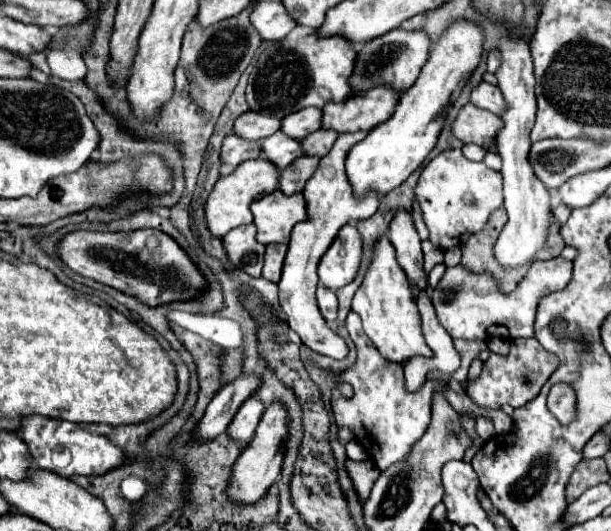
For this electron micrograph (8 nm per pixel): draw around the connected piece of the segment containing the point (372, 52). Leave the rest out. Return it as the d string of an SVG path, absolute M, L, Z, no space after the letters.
M393 29L381 37L375 37L363 45L355 59L353 73L349 77L349 87L353 91L369 91L379 85L393 87L395 93L407 91L415 79L419 77L421 67L425 65L431 51L431 39L423 31L405 31L405 29Z

